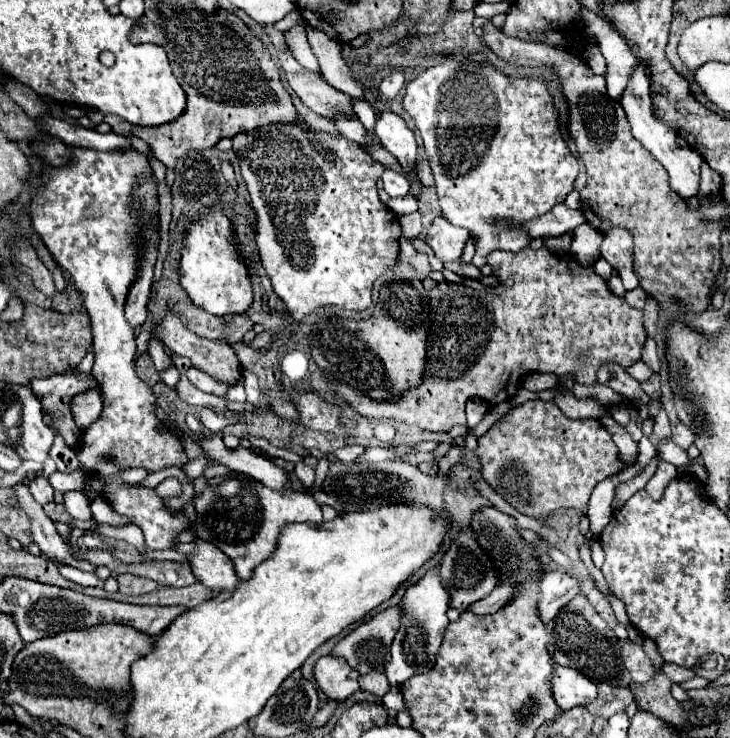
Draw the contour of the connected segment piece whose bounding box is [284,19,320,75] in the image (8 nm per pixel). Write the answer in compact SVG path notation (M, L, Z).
M298 19L298 23L284 33L284 37L286 37L290 53L300 61L300 65L306 67L308 71L314 71L316 75L320 75L318 59L316 59L316 55L312 53L310 45L306 41L306 21Z

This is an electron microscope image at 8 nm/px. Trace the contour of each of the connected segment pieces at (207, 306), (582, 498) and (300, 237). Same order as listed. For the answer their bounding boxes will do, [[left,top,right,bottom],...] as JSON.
[[180,211,254,317],[478,399,628,519],[232,123,400,323]]

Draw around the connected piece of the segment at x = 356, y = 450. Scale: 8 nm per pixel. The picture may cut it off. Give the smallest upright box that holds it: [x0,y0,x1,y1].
[332,445,366,463]

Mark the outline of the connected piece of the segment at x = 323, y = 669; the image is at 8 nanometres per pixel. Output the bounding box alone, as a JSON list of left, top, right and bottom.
[314,655,360,701]

